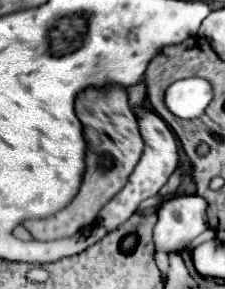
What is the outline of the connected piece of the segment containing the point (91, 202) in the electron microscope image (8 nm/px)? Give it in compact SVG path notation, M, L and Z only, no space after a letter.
M121 88L111 90L85 90L79 94L75 102L75 114L83 124L83 134L87 142L85 150L85 172L75 198L57 214L47 216L43 220L25 220L21 226L29 230L35 240L55 240L77 234L81 228L93 224L97 220L99 210L103 208L121 186L125 186L125 178L137 166L143 152L143 138L137 128L137 120L133 118L127 102L127 94Z

